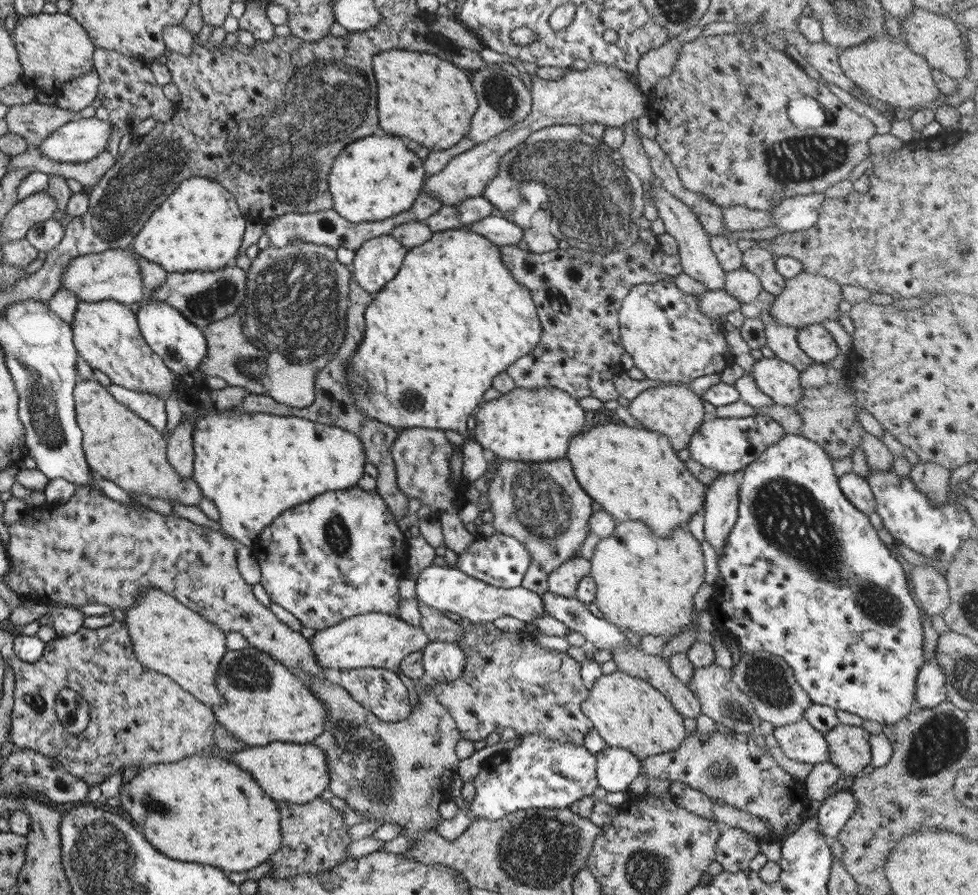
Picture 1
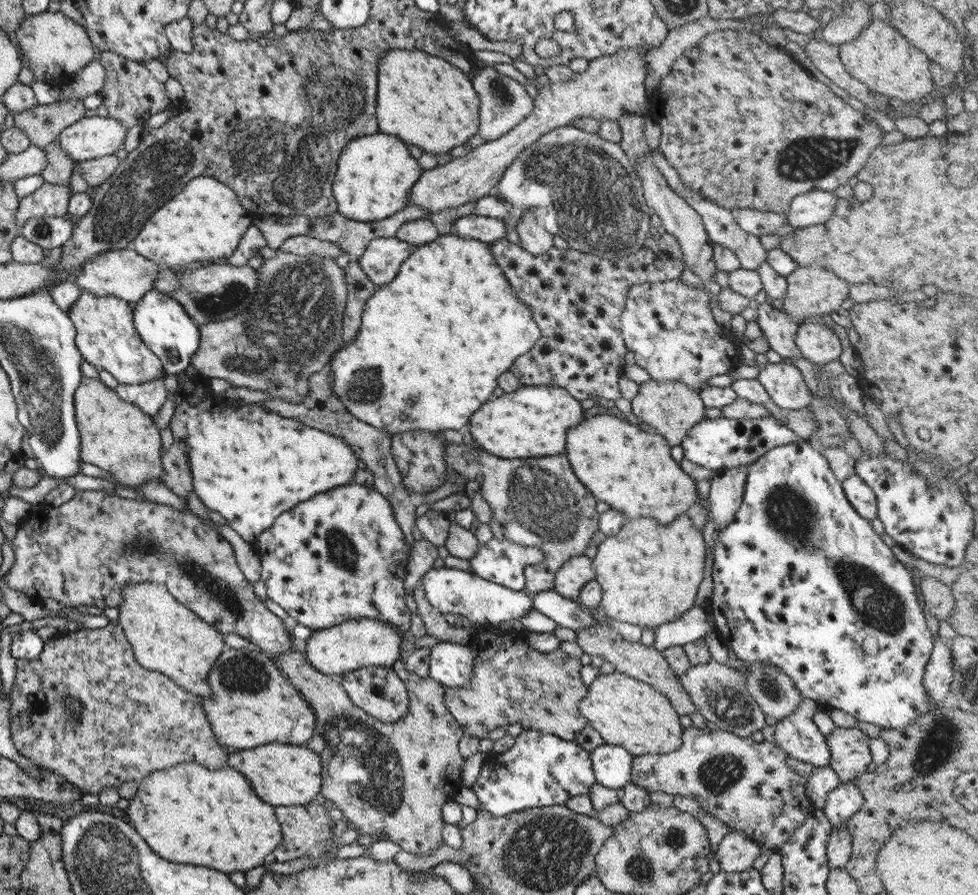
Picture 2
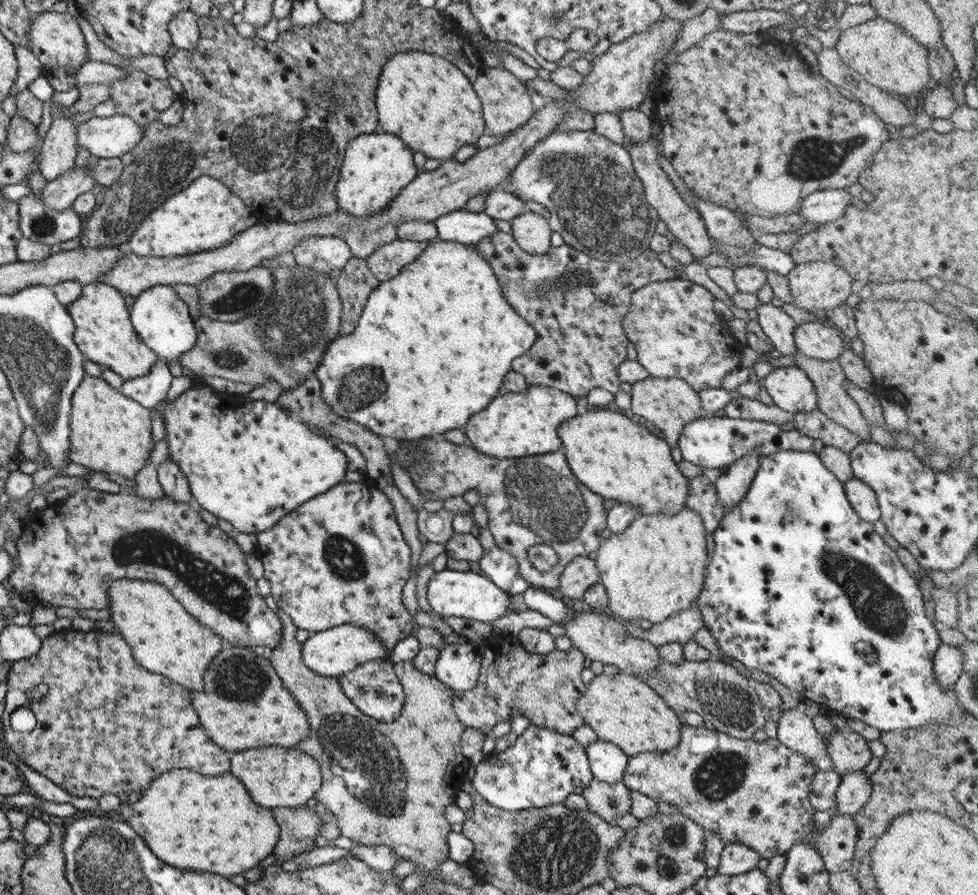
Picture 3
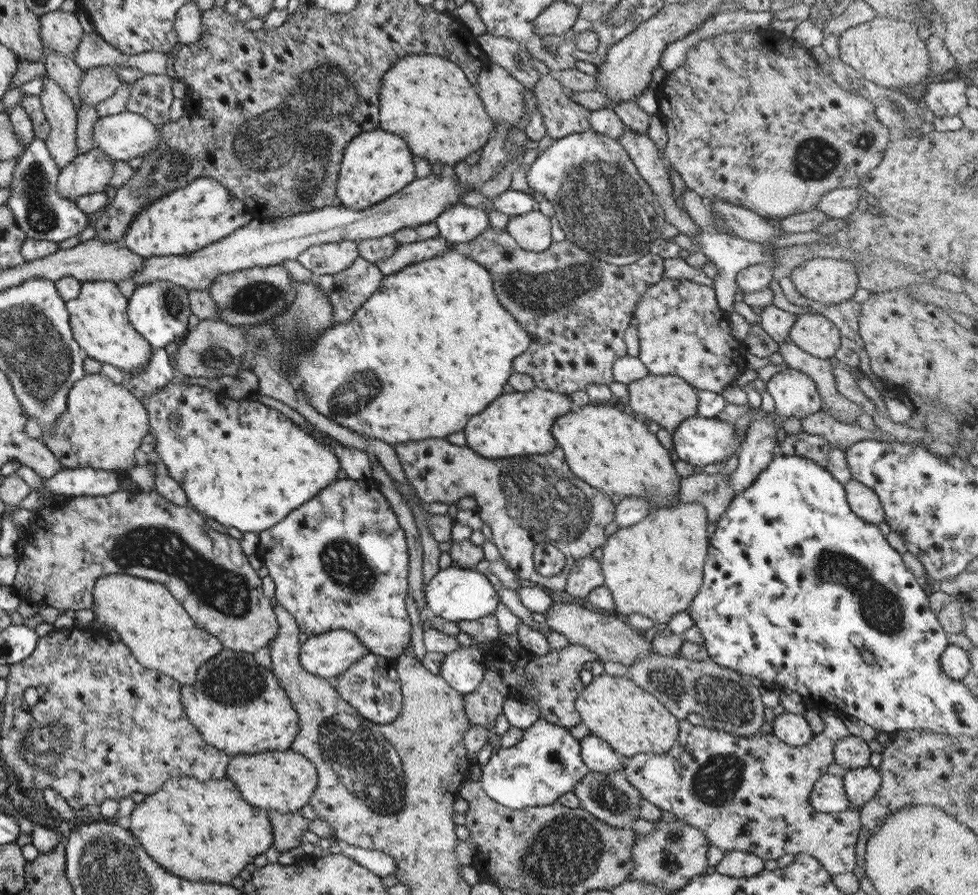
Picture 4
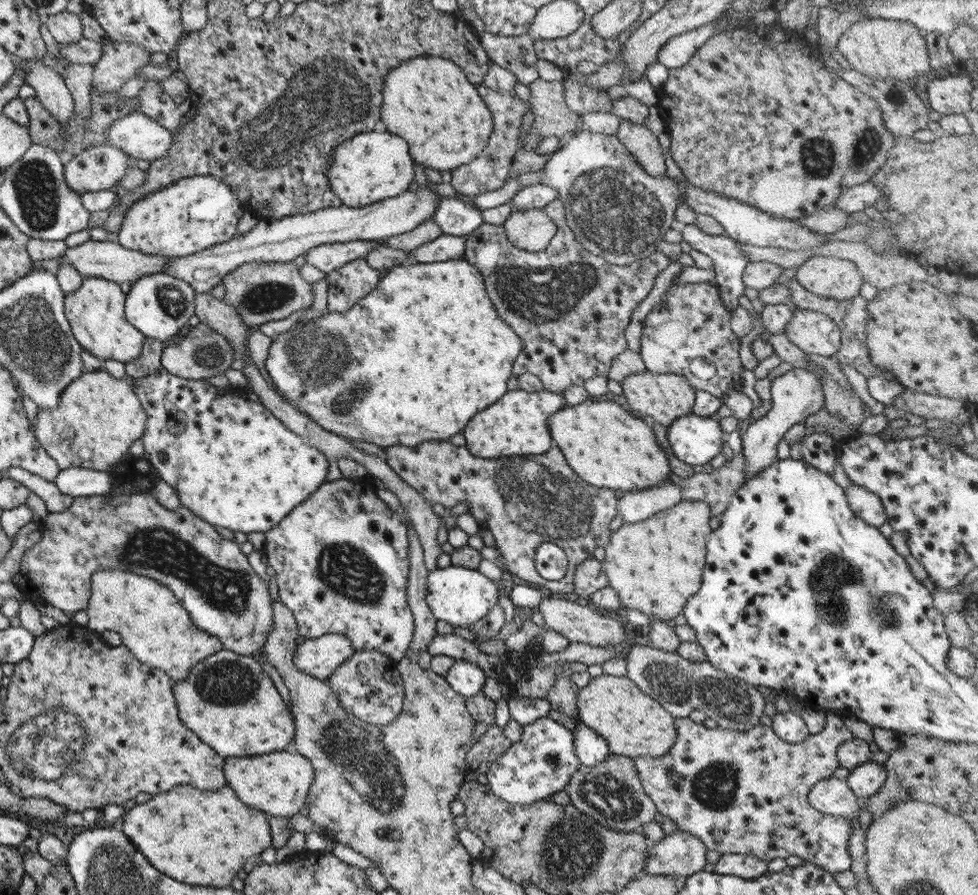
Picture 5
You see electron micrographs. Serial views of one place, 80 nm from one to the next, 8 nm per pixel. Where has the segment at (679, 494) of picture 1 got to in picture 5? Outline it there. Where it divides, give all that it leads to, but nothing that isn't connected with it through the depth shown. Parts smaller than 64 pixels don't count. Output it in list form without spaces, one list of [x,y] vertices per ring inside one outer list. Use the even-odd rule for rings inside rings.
[[[589,397],[577,405],[561,407],[547,418],[547,430],[555,446],[565,456],[571,470],[587,485],[627,493],[647,490],[651,486],[659,486],[661,482],[669,480],[670,470],[666,453],[655,441],[651,426],[646,419],[633,417],[615,401],[606,397]]]

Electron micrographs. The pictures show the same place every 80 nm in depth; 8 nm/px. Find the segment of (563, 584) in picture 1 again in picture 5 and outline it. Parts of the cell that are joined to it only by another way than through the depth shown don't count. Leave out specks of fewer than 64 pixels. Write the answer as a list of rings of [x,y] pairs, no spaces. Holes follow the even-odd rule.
[[[593,558],[584,560],[576,566],[573,580],[573,592],[587,600],[596,590],[608,585],[608,578],[600,562]]]

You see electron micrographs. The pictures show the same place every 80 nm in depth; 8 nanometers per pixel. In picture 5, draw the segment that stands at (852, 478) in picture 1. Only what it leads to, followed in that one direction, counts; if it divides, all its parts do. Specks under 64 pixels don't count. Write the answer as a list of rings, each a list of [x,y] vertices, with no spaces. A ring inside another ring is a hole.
[[[849,484],[849,487],[844,491],[844,496],[851,513],[867,525],[878,528],[886,522],[884,509],[880,499],[876,498],[875,494],[859,486]]]

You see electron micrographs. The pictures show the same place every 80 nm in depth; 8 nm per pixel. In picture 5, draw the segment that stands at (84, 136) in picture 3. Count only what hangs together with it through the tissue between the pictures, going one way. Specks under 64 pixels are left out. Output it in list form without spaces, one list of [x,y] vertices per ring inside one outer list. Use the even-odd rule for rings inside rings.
[[[132,111],[116,118],[105,131],[105,144],[120,148],[133,159],[155,160],[174,146],[172,132],[143,113]]]

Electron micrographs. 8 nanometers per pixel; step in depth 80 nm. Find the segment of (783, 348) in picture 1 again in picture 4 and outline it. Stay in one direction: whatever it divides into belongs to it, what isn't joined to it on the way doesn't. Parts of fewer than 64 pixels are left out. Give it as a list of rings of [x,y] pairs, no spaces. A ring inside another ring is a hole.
[[[771,304],[761,308],[758,324],[768,341],[775,345],[788,339],[788,332],[795,318],[795,315]]]

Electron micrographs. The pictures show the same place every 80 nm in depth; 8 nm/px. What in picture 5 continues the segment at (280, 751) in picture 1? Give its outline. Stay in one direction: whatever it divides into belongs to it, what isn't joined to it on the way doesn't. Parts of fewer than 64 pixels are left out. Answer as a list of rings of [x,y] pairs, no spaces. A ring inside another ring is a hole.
[[[273,752],[251,758],[225,758],[223,774],[237,798],[267,816],[290,817],[299,813],[311,786],[313,769],[310,762],[295,752]]]

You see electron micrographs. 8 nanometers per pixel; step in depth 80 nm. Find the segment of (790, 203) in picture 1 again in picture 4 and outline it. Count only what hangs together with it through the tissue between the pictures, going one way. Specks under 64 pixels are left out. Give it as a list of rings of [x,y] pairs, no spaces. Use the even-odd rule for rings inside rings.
[[[861,186],[833,189],[826,192],[818,201],[815,209],[829,218],[844,218],[856,211],[861,196],[867,195]]]

